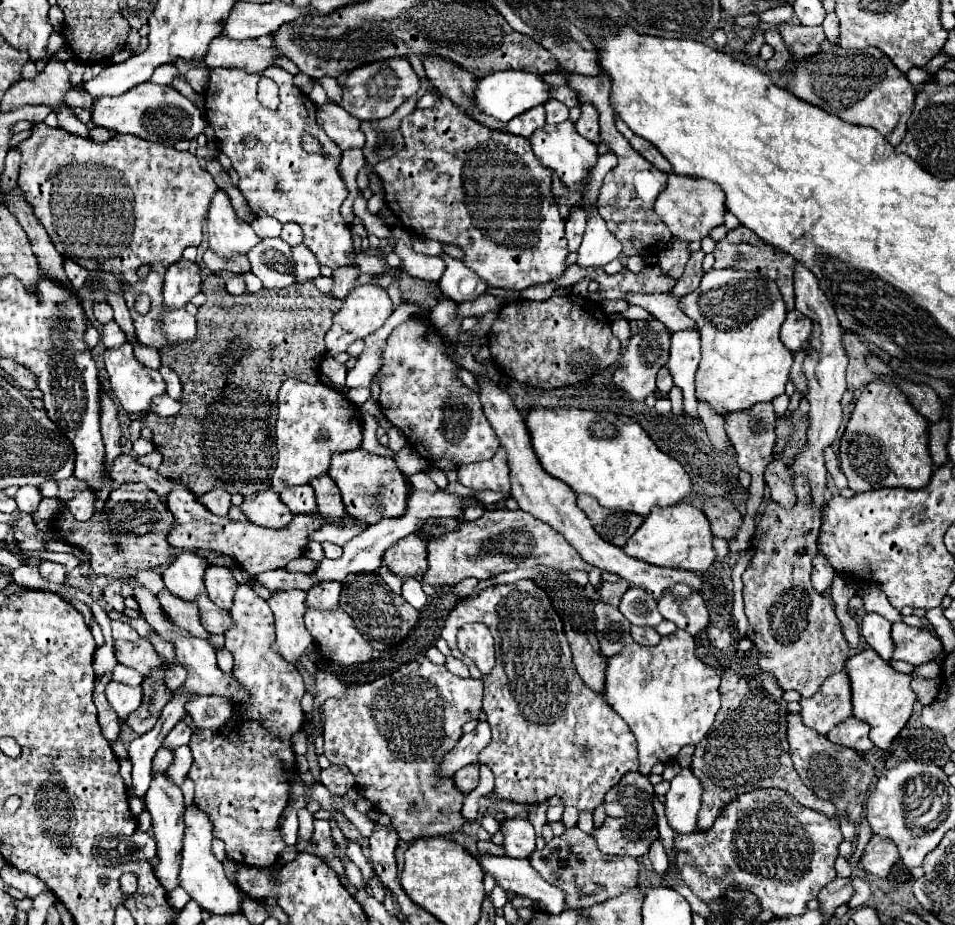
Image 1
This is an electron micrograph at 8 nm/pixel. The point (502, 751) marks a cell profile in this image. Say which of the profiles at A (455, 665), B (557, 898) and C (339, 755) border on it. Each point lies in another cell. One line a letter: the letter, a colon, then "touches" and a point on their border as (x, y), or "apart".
A: touches (460, 660)
B: apart
C: touches (482, 695)

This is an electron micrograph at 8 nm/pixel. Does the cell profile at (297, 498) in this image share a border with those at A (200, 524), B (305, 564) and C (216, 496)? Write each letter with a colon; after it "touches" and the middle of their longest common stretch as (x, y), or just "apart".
A: touches (303, 513)
B: apart
C: apart

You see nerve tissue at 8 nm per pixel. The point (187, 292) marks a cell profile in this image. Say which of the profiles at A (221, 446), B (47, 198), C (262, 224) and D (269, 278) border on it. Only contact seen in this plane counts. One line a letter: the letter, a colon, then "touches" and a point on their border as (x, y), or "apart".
A: touches (200, 283)
B: touches (162, 289)
C: apart
D: apart

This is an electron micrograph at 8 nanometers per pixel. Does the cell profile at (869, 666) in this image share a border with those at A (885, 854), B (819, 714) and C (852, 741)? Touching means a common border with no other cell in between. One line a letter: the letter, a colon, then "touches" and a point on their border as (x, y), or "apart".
A: apart
B: touches (851, 690)
C: touches (869, 727)

